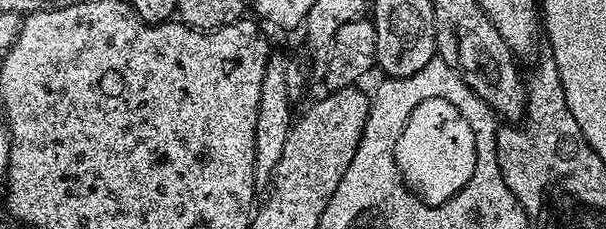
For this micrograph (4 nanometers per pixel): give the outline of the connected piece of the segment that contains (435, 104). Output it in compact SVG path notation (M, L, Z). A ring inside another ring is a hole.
M418 93L418 101L402 113L402 130L412 131L418 129L418 141L410 141L399 144L396 156L400 162L402 182L406 193L422 205L422 209L446 209L450 201L458 201L466 189L470 189L470 181L474 181L476 175L476 145L472 145L472 139L476 139L476 127L474 113L466 113L462 105L458 105L458 97L450 101L450 97L442 97L442 94ZM422 149L434 149L430 157L434 161L442 160L442 194L440 199L429 197L430 169L426 166L426 153Z

